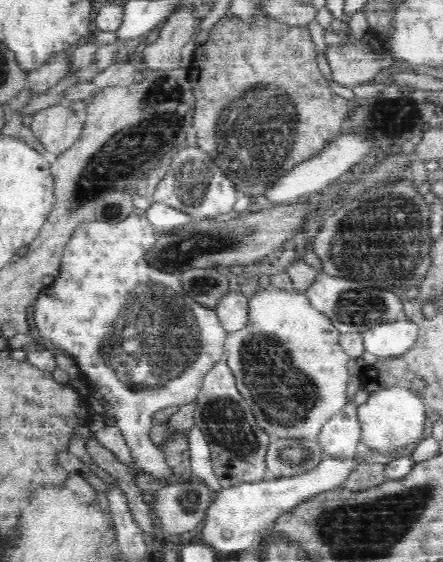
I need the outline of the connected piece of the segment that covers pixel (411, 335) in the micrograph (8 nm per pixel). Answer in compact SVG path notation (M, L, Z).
M410 319L381 323L362 334L367 354L374 358L398 357L413 349L417 342L419 327Z

